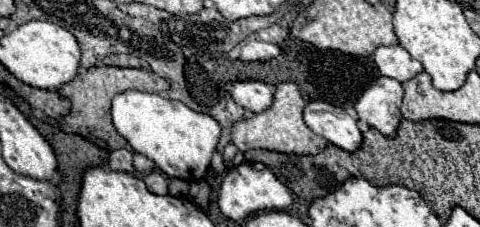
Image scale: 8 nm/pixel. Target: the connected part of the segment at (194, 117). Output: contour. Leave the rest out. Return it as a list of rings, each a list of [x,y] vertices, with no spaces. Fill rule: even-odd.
[[[128,90],[114,96],[112,122],[134,152],[150,158],[162,174],[184,178],[188,182],[206,176],[220,138],[220,126],[212,116],[198,114],[178,100],[138,90]]]

